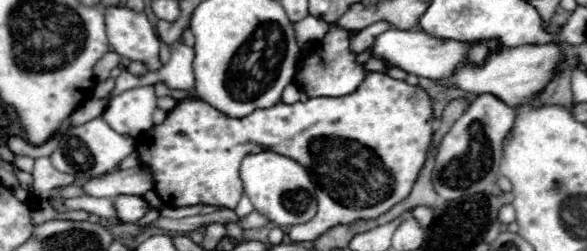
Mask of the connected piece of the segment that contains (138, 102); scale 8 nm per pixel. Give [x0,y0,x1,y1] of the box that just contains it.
[108,86,156,138]

